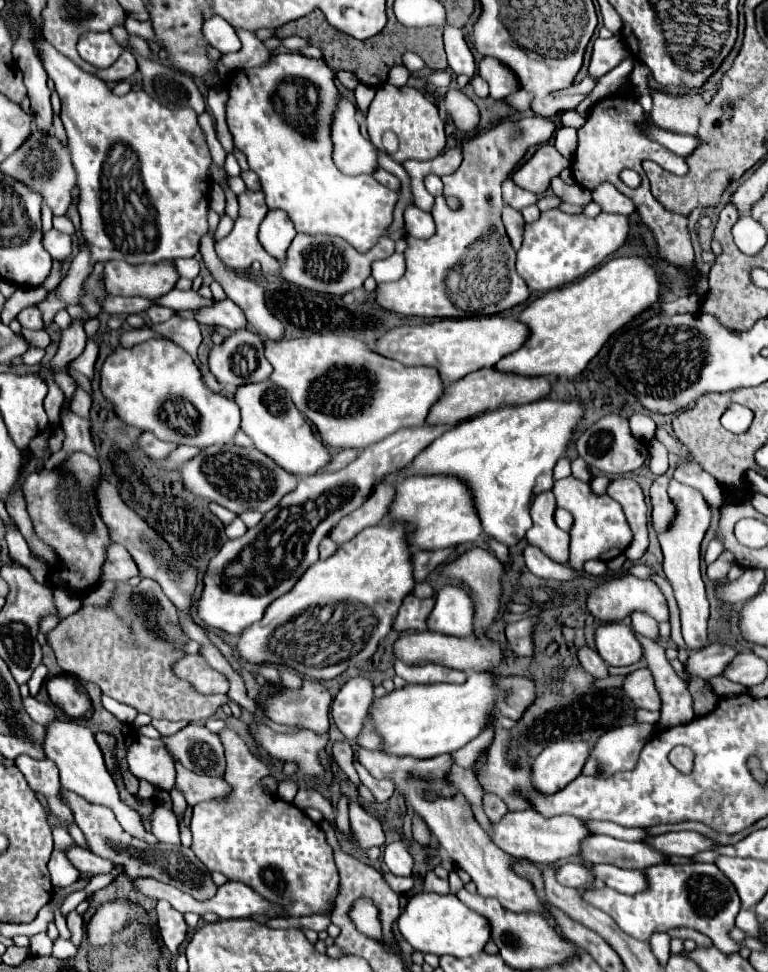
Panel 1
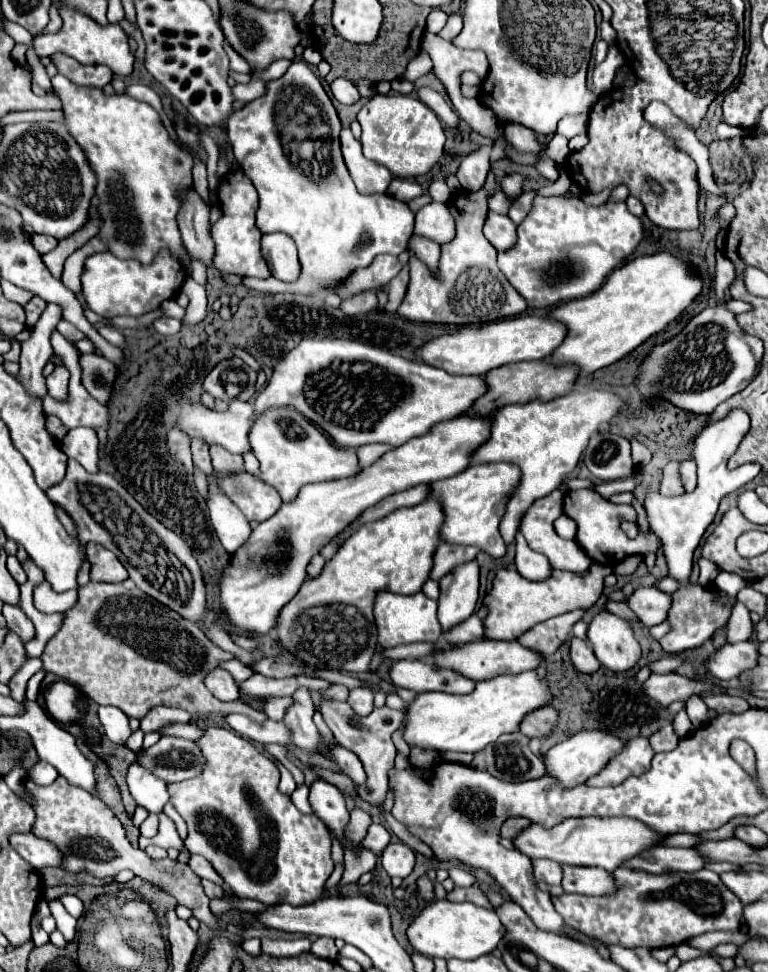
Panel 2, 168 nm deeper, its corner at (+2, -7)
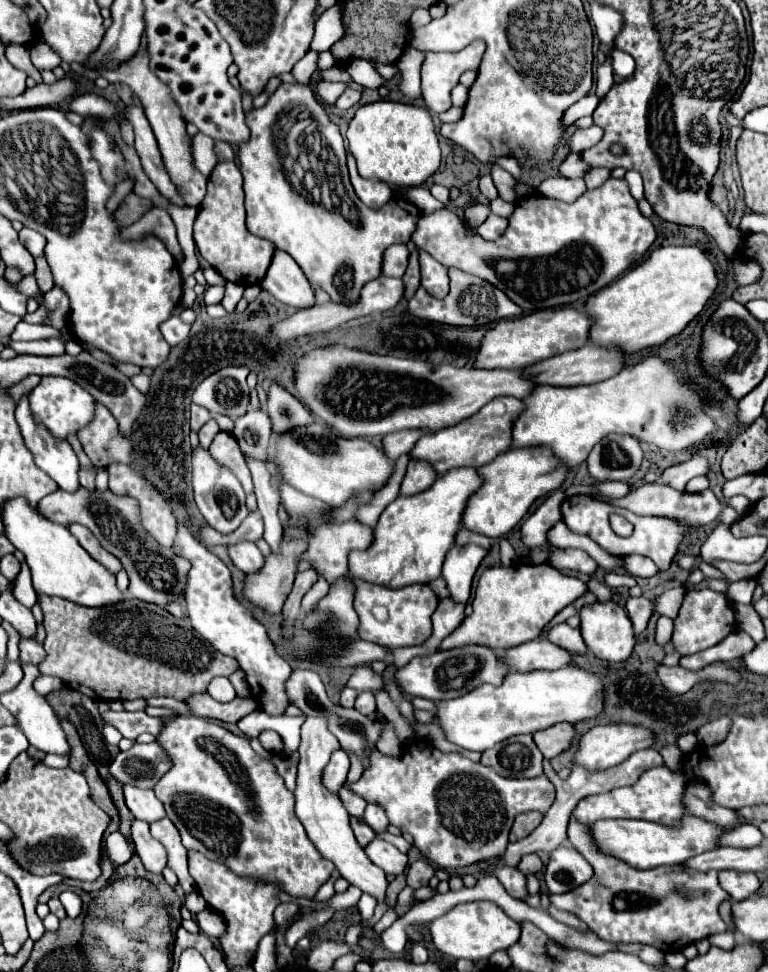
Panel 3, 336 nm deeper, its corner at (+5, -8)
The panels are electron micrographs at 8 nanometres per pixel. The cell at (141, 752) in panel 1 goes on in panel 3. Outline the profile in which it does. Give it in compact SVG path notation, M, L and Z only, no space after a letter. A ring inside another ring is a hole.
M123 787L123 793L125 793L125 805L135 815L135 819L155 823L165 817L165 809L151 789Z

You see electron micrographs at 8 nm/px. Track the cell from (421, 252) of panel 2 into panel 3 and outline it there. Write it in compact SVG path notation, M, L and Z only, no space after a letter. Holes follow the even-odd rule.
M421 251L419 261L421 261L421 287L425 287L425 291L431 297L443 299L449 293L447 269L441 263L437 263L431 255L425 255L425 251Z

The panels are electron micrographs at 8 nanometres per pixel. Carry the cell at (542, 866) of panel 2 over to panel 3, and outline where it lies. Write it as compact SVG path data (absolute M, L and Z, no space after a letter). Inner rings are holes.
M531 853L531 855L525 855L525 857L519 861L517 869L519 869L521 873L525 873L525 875L529 875L529 873L541 873L541 871L543 871L543 863L541 863L541 859L539 859L535 853Z

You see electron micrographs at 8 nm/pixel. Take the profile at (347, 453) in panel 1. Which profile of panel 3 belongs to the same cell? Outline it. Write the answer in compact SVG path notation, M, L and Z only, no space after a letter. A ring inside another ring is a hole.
M409 429L409 431L395 431L395 433L389 433L387 437L383 437L383 449L385 453L389 455L391 461L395 461L399 455L405 455L409 453L415 443L423 437L423 435L429 435L431 431L429 429Z

